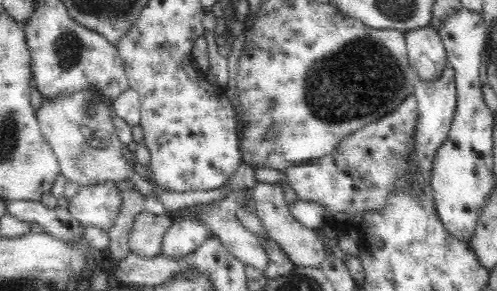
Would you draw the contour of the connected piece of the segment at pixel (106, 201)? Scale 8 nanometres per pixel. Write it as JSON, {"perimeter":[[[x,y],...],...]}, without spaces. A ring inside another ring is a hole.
{"perimeter":[[[103,182],[82,186],[70,198],[68,211],[83,227],[95,226],[107,230],[118,215],[123,184]]]}

